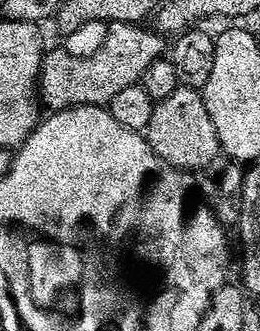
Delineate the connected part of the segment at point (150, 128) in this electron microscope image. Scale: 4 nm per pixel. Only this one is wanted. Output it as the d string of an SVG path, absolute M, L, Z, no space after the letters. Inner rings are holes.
M179 84L171 96L163 96L163 100L154 102L151 120L147 120L147 128L143 133L155 156L177 170L199 172L221 154L219 136L215 132L215 124L211 124L201 91L189 86Z

